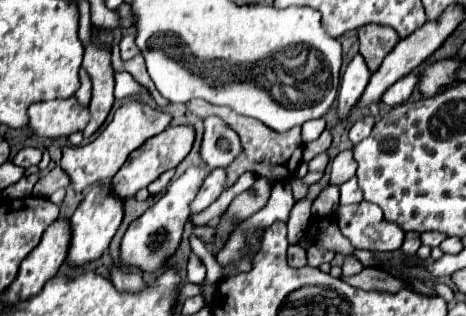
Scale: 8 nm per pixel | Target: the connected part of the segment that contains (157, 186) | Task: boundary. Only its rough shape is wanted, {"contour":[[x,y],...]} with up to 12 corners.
{"contour":[[174,171],[162,173],[152,185],[148,185],[150,195],[160,193],[170,179],[174,177]]}

